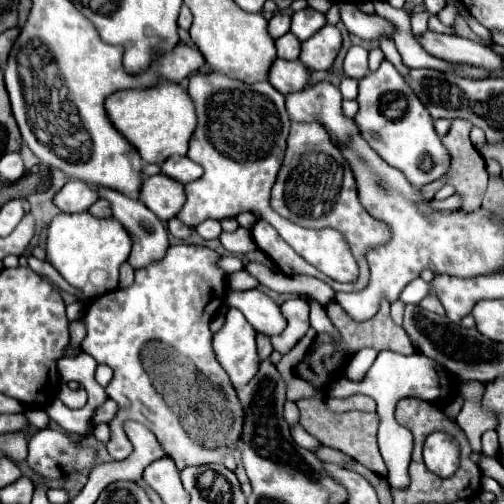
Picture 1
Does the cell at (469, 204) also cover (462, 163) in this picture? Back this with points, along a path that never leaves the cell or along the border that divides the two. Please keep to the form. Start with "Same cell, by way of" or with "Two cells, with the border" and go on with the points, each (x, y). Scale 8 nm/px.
Same cell, by way of (473, 190)

